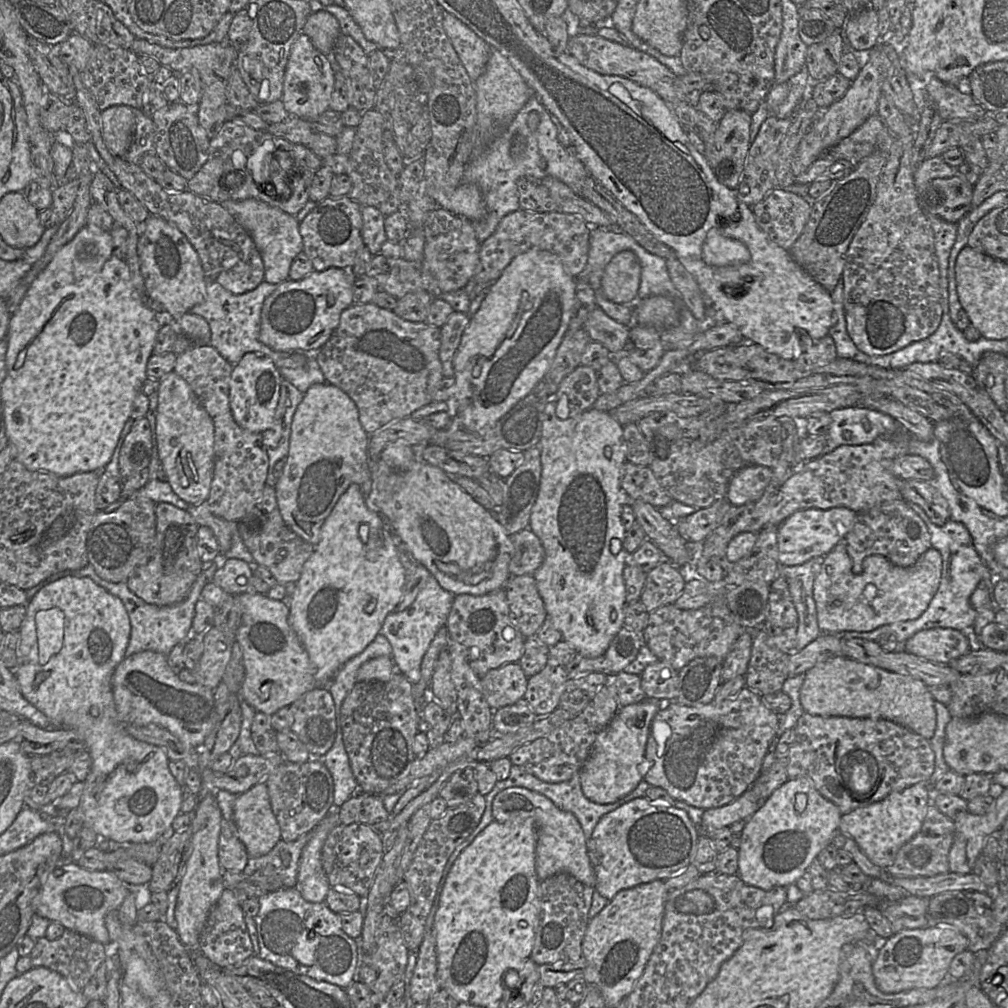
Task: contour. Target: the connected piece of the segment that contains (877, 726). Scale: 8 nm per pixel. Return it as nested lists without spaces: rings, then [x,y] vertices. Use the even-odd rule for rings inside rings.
[[[804,712],[798,719],[794,727],[795,739],[789,747],[785,755],[786,758],[786,773],[789,779],[806,777],[811,780],[816,790],[827,800],[833,802],[841,811],[842,815],[853,811],[856,808],[868,806],[872,803],[881,801],[890,793],[900,792],[903,789],[910,787],[919,782],[928,782],[935,768],[935,754],[931,748],[930,741],[919,734],[912,732],[904,726],[884,719],[869,719],[869,718],[849,718],[849,717],[822,717],[819,715],[811,715]]]

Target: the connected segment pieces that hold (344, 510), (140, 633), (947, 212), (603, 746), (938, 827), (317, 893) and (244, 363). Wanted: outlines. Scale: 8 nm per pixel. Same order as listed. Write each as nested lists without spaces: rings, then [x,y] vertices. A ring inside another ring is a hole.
[[[351,484],[348,489],[341,495],[330,515],[324,521],[320,531],[320,540],[314,547],[312,555],[304,564],[300,579],[296,583],[295,591],[289,603],[290,613],[288,621],[292,629],[299,637],[304,648],[306,649],[310,660],[317,667],[317,688],[325,688],[329,691],[331,682],[333,681],[339,669],[348,660],[361,653],[376,638],[376,636],[380,634],[386,617],[388,616],[388,614],[396,610],[398,604],[402,600],[406,582],[407,576],[399,558],[397,539],[394,536],[393,531],[390,529],[389,525],[386,523],[381,514],[376,509],[374,509],[371,506],[369,500],[364,497],[360,486],[357,484]],[[362,524],[366,524],[369,528],[367,542],[363,542],[360,539],[359,528]],[[370,550],[377,551],[378,558],[376,561],[370,561],[367,559],[366,554]]]
[[[219,562],[203,563],[202,572],[193,583],[185,599],[179,603],[167,606],[157,606],[146,603],[130,591],[126,583],[112,583],[102,579],[97,575],[91,564],[88,564],[81,570],[73,570],[70,575],[89,577],[96,584],[122,601],[131,625],[130,639],[125,650],[125,657],[147,650],[168,656],[175,645],[185,643],[192,635],[192,621],[195,614],[195,605],[199,599],[202,599],[201,592],[205,585],[213,581],[213,576],[218,568],[218,564]]]
[[[964,175],[931,180],[917,193],[917,201],[925,215],[933,215],[947,222],[957,223],[972,208],[972,185]]]
[[[644,699],[620,707],[609,725],[596,737],[592,751],[579,772],[583,794],[597,804],[611,804],[631,793],[645,774],[645,749],[654,716],[662,702]]]
[[[930,803],[920,831],[897,852],[886,873],[896,877],[929,877],[949,871],[948,855],[954,839],[955,825],[952,819]]]
[[[332,805],[326,816],[311,830],[312,837],[302,850],[296,888],[308,902],[324,902],[331,888],[322,867],[321,856],[329,832],[338,824],[339,807]]]
[[[248,352],[233,365],[229,392],[230,408],[239,426],[256,433],[262,433],[271,427],[282,379],[272,359],[261,352]]]

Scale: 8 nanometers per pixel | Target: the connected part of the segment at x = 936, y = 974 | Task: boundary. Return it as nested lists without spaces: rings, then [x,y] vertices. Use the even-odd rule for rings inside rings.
[[[948,925],[905,929],[880,941],[878,955],[872,963],[876,987],[886,994],[911,989],[935,988],[945,982],[952,959],[967,949],[968,939],[958,929]]]

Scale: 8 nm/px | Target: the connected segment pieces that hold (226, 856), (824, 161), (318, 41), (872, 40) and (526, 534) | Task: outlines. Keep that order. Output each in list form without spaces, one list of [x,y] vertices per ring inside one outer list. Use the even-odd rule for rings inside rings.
[[[222,820],[218,841],[218,859],[224,870],[241,872],[248,863],[249,855],[238,836],[233,820]]]
[[[823,154],[805,172],[795,177],[794,181],[809,185],[819,178],[838,180],[850,174],[854,168],[847,160],[835,159],[829,154]]]
[[[320,10],[311,12],[307,17],[302,33],[306,34],[313,45],[327,56],[341,35],[341,29],[339,21],[333,14]]]
[[[867,6],[857,13],[849,14],[844,24],[844,32],[850,49],[870,50],[880,40],[877,10]]]
[[[528,528],[511,535],[511,539],[513,556],[508,565],[510,575],[533,575],[545,558],[540,539]]]

